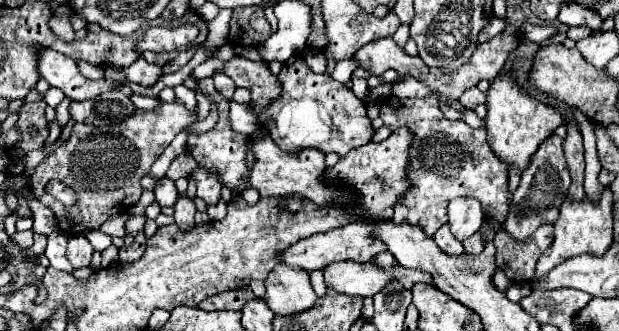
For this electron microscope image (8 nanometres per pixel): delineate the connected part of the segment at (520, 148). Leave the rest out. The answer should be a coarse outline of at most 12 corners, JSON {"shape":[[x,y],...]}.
{"shape":[[512,76],[486,100],[488,144],[524,170],[536,146],[562,124]]}

